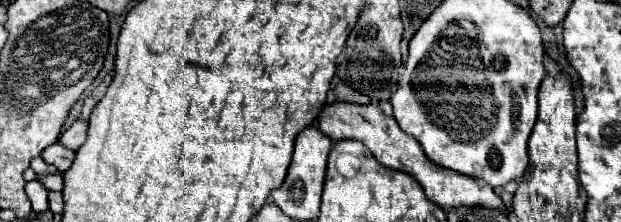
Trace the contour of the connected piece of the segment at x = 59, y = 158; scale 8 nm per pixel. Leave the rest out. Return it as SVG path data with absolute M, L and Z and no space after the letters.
M53 143L51 147L47 147L41 157L47 161L47 163L53 163L55 167L59 167L61 171L67 171L75 159L75 153L71 149L67 149L65 145L61 143Z

